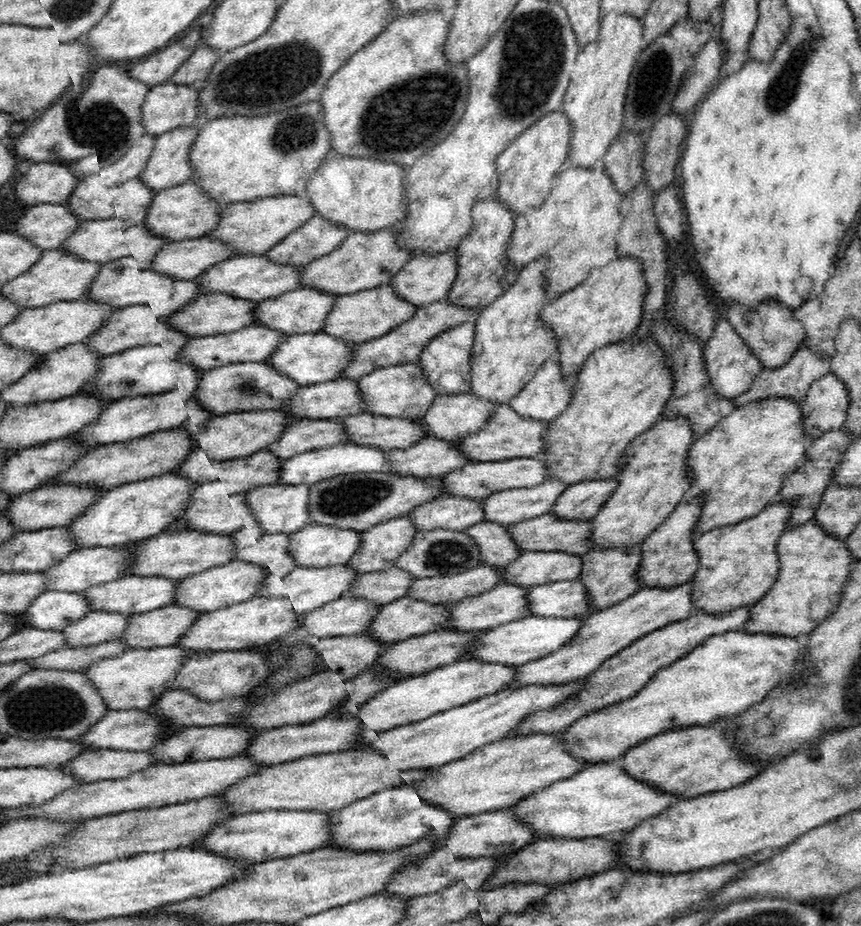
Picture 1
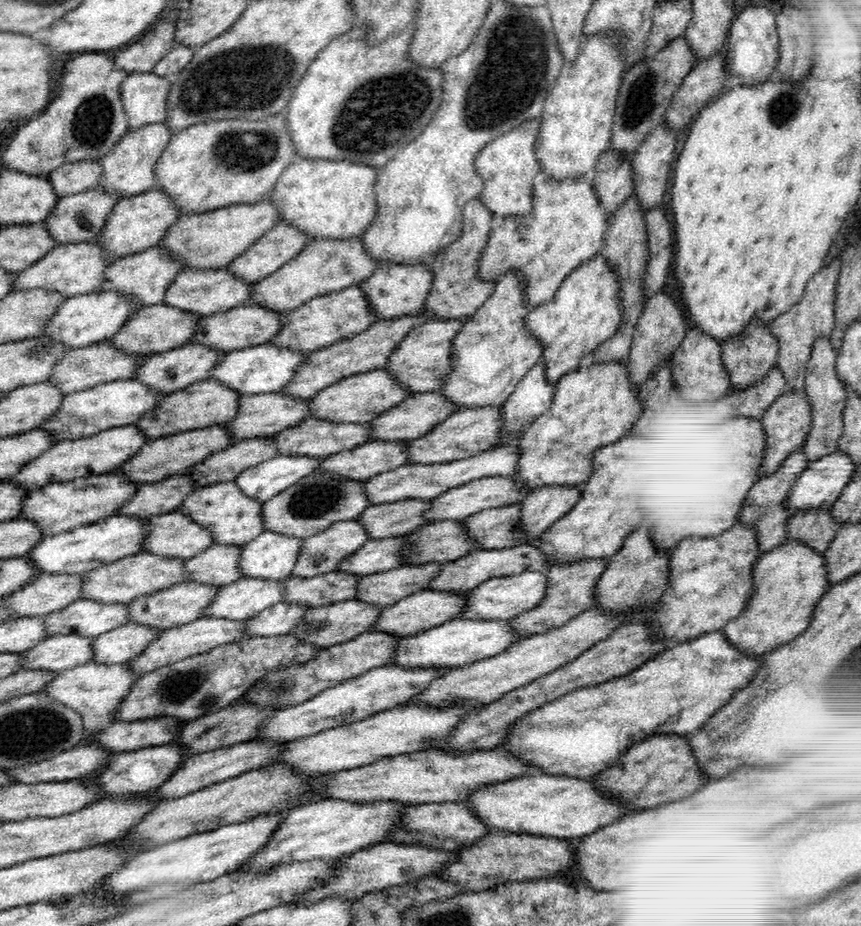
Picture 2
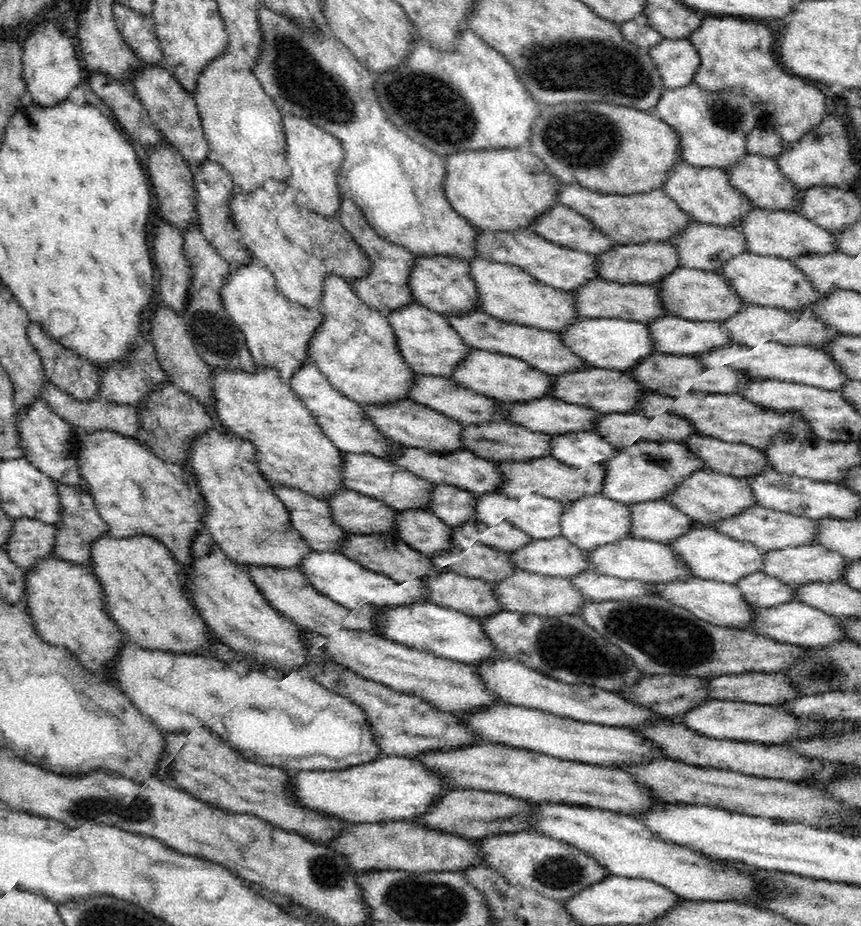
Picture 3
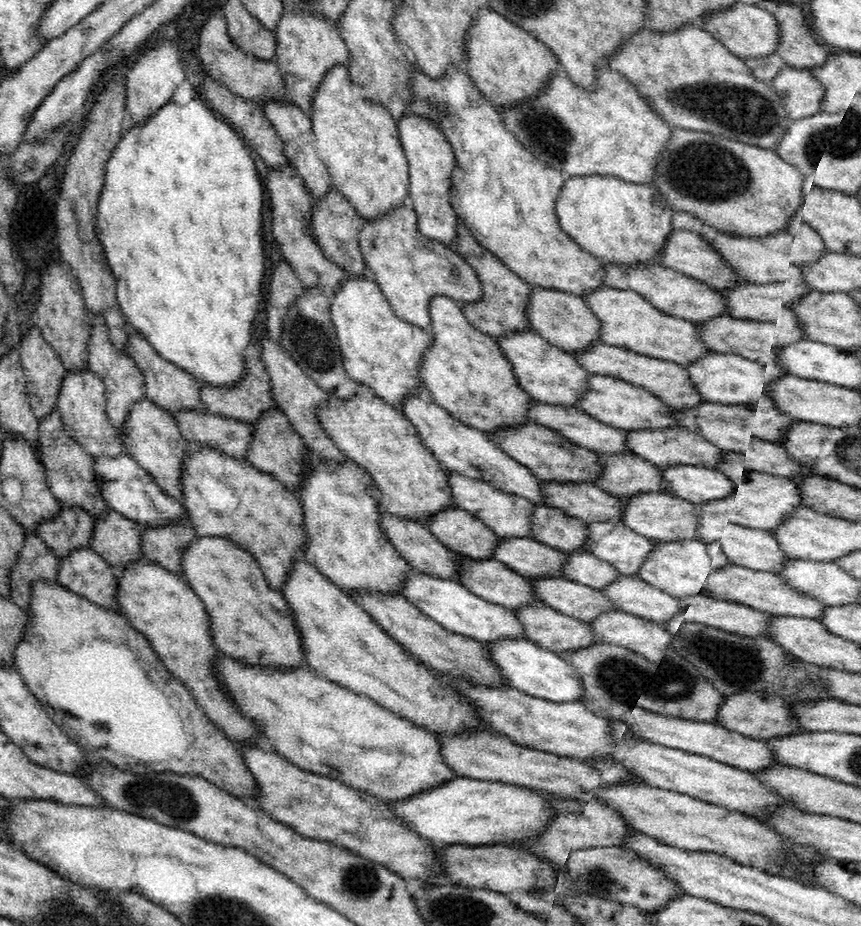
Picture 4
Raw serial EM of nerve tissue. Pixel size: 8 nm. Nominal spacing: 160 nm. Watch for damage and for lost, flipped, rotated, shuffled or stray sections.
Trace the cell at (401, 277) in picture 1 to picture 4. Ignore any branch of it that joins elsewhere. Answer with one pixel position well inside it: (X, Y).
(563, 320)

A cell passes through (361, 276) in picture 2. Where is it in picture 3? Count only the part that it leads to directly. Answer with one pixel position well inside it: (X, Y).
(561, 268)

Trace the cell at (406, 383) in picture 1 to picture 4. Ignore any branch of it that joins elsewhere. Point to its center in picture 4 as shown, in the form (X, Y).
(618, 405)

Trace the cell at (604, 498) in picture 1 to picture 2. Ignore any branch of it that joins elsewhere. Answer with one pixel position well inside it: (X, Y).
(544, 507)

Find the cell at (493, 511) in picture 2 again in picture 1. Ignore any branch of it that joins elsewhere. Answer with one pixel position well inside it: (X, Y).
(548, 533)

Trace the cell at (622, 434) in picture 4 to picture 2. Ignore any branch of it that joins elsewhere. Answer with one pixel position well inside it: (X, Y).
(420, 413)

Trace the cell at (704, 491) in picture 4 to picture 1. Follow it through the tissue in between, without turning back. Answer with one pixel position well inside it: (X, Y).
(305, 469)

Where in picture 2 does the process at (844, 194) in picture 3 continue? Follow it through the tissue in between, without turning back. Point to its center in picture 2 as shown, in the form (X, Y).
(13, 248)

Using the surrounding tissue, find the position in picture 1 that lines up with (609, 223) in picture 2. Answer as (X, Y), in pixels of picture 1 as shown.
(604, 237)

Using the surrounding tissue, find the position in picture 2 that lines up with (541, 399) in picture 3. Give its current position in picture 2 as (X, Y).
(274, 435)

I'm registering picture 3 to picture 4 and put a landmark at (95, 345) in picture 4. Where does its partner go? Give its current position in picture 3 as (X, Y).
(13, 368)

